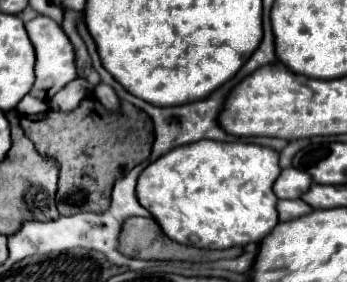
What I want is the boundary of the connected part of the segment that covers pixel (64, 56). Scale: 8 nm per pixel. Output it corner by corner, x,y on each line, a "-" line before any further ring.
36,16
34,20
26,22
26,30
30,36
30,42
36,50
36,82
30,90
34,98
40,98
42,102
50,102
56,92
60,92
68,82
72,82
76,74
76,54
72,48
72,42
68,40
66,32
60,24
56,24
48,16

